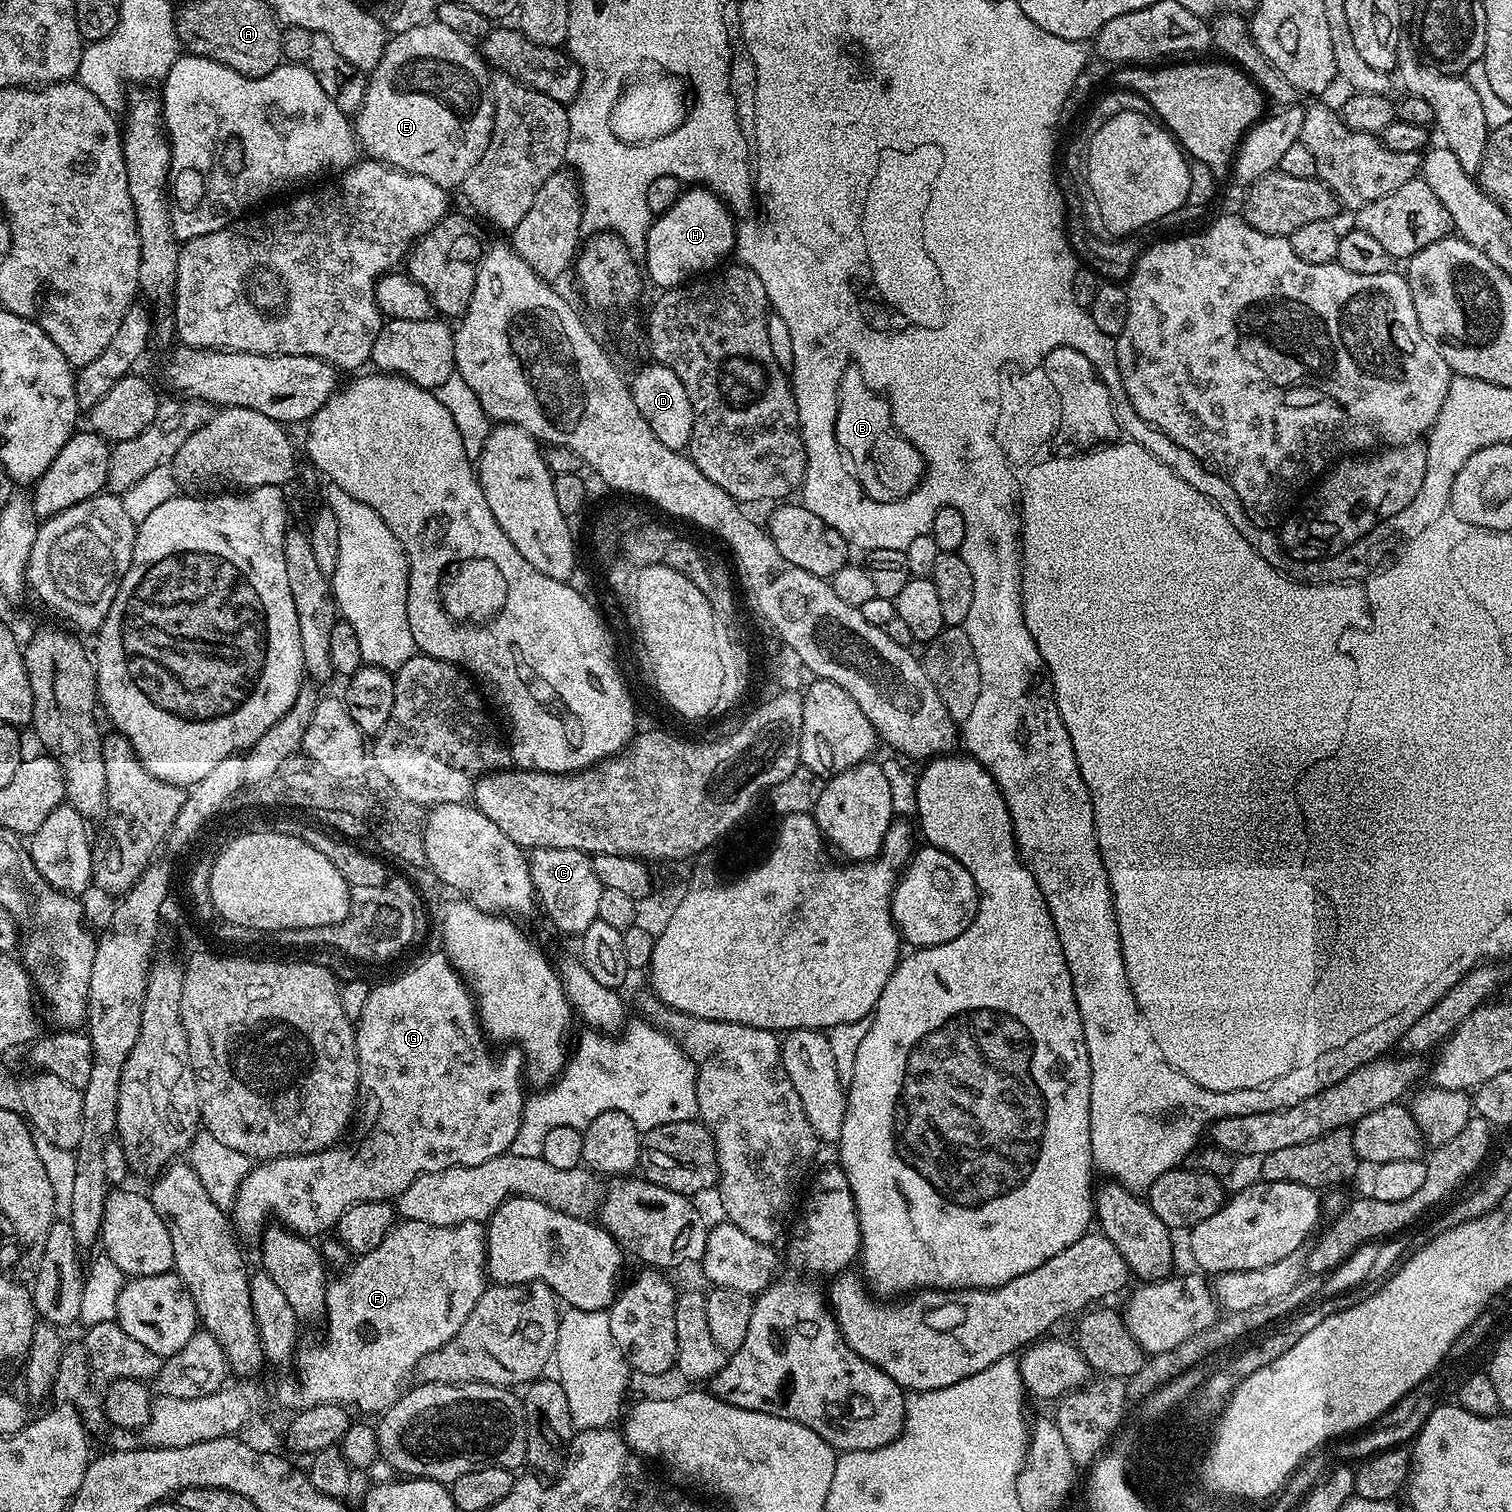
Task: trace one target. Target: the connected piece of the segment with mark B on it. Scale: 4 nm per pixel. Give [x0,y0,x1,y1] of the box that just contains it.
[839,371,925,504]

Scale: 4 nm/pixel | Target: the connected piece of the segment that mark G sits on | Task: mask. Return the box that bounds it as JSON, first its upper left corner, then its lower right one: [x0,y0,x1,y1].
[230,954,526,1238]

